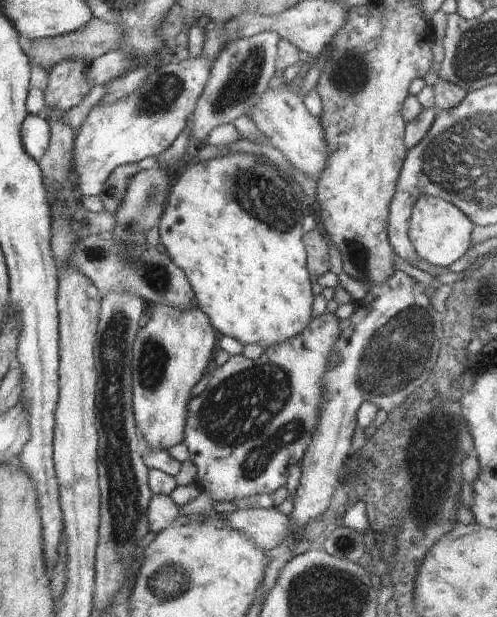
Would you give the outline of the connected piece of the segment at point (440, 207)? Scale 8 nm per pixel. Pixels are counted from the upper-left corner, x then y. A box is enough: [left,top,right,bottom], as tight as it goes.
[409,195,475,266]

